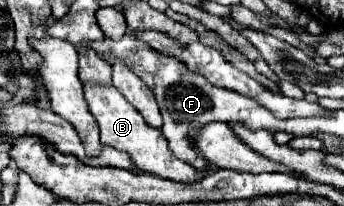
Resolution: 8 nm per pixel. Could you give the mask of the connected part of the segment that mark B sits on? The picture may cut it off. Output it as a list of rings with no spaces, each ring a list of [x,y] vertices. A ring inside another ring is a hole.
[[[85,86],[85,100],[101,128],[101,144],[107,144],[119,152],[127,152],[131,162],[145,174],[183,184],[193,184],[199,180],[199,174],[193,166],[181,162],[175,158],[175,154],[171,154],[161,130],[147,126],[143,116],[129,102],[125,102],[125,98],[115,92],[113,86]]]

